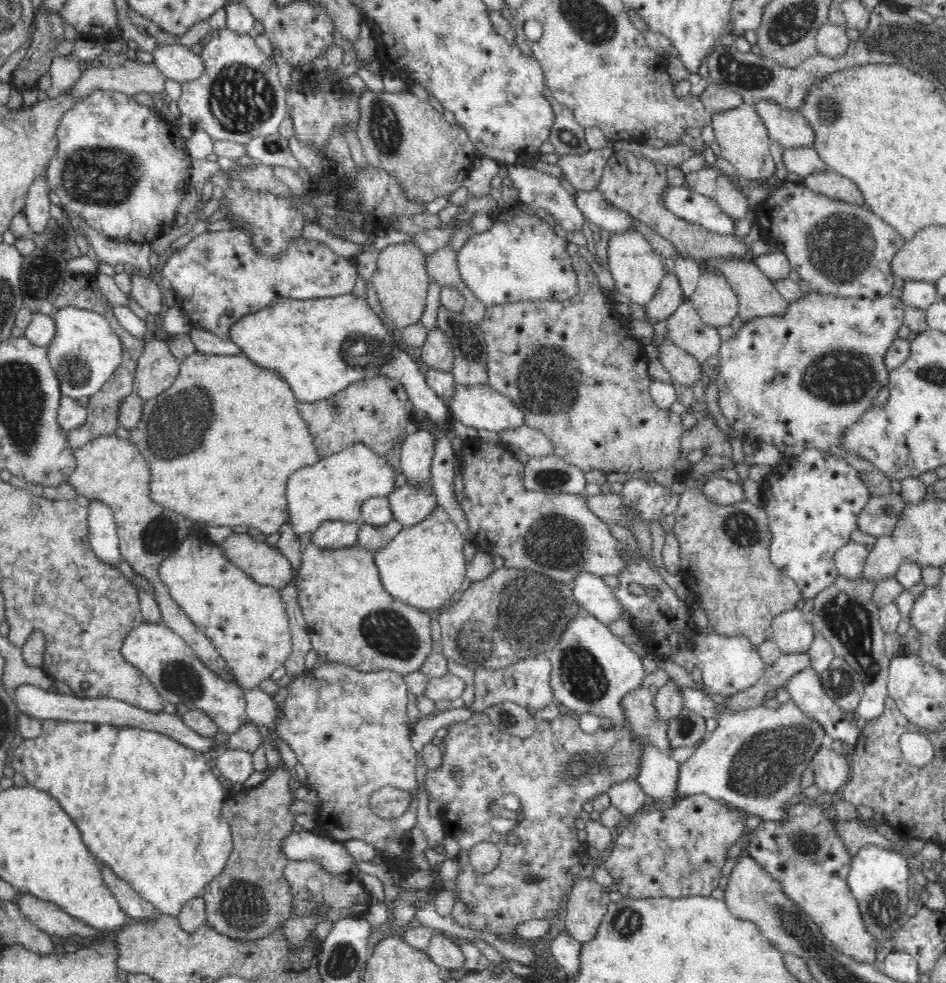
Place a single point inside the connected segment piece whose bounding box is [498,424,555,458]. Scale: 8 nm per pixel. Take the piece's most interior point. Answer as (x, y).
(534, 443)

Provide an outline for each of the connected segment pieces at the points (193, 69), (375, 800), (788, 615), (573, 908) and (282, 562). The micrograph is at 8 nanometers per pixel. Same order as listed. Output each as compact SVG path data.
M163 40L152 53L154 65L166 78L186 83L202 76L202 58L178 41Z
M386 786L377 790L370 800L370 807L377 816L396 819L405 815L418 800L412 793L399 792Z
M797 608L778 613L771 620L772 638L783 654L808 653L814 640L810 616Z
M593 880L572 885L564 916L565 933L580 943L592 940L611 901L611 894Z
M233 533L220 545L222 554L254 582L282 589L292 580L292 565L277 548L258 542L248 533Z

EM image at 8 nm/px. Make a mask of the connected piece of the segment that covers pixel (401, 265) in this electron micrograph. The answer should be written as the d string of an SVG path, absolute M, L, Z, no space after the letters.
M412 242L390 244L379 251L377 270L371 281L389 322L397 328L407 328L420 322L426 306L429 280L426 273L426 257L418 245Z

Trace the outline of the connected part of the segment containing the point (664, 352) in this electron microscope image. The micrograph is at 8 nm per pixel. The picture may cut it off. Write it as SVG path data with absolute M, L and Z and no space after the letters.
M668 338L661 340L658 351L661 353L659 360L670 373L674 385L692 387L702 380L701 363Z

